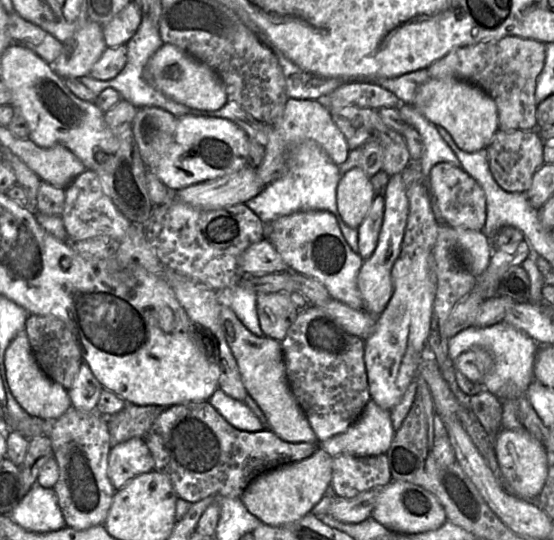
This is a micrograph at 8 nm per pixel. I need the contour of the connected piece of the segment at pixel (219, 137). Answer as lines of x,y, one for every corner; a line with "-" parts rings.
185,115
177,118
173,141
154,174
171,191
236,172
248,165
249,137
225,118

